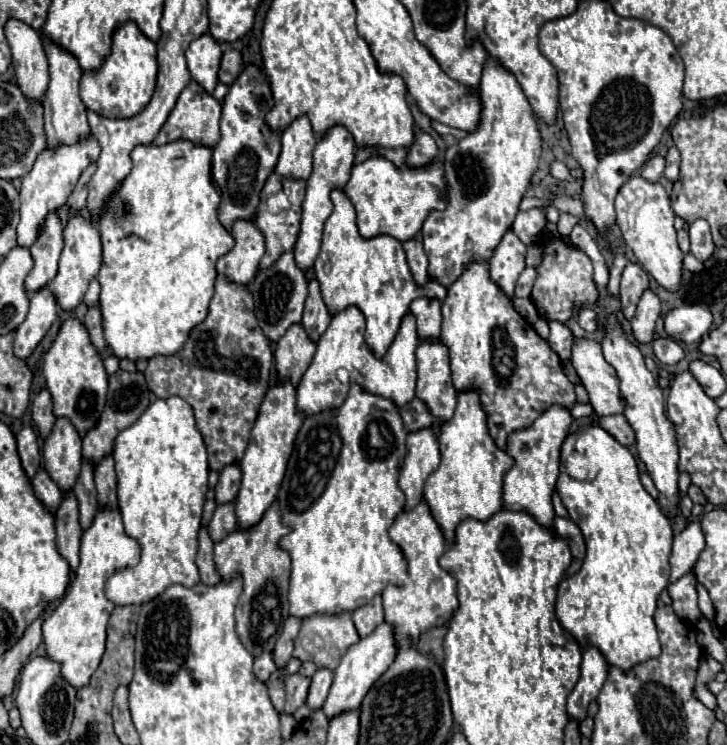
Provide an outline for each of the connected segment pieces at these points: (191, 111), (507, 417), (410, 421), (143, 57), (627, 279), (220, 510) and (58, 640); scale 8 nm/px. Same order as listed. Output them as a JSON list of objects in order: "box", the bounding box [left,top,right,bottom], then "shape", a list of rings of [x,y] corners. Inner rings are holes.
[{"box":[154,82,222,148],"shape":[[[190,82],[188,88],[180,94],[174,110],[170,112],[162,130],[158,132],[154,144],[162,146],[168,142],[174,142],[174,140],[190,140],[194,144],[214,148],[216,142],[220,140],[220,112],[222,112],[220,102],[214,96],[208,96],[196,82]]]},{"box":[442,264,576,450],"shape":[[[470,264],[464,274],[448,288],[448,296],[442,302],[442,344],[448,348],[456,392],[478,392],[482,410],[486,412],[488,432],[500,450],[506,450],[506,442],[512,432],[532,426],[532,422],[548,406],[558,404],[566,410],[572,410],[576,404],[574,384],[566,378],[558,354],[534,332],[534,328],[514,310],[510,298],[490,280],[488,264]]]},{"box":[400,398,434,432],"shape":[[[414,398],[406,406],[402,406],[400,416],[402,416],[406,432],[416,432],[416,430],[422,430],[424,426],[430,428],[434,424],[434,416],[426,408],[426,404],[418,398]]]},{"box":[80,22,156,118],"shape":[[[134,22],[116,28],[112,38],[112,54],[100,70],[84,72],[80,82],[80,98],[88,110],[106,118],[132,118],[146,108],[156,88],[156,44],[148,40]]]},{"box":[620,264,650,320],"shape":[[[628,264],[622,272],[620,282],[620,300],[622,300],[622,314],[626,320],[630,320],[636,312],[638,300],[644,294],[644,290],[650,288],[648,274],[638,264]]]},{"box":[208,502,236,542],"shape":[[[226,502],[216,508],[212,522],[208,524],[208,534],[212,534],[212,542],[224,540],[232,530],[236,528],[236,516],[234,516],[234,502]]]},{"box":[42,508,140,690],"shape":[[[100,508],[94,518],[94,524],[82,534],[80,566],[74,582],[68,594],[64,596],[62,604],[52,614],[48,614],[42,624],[42,640],[46,646],[46,656],[60,664],[60,676],[76,690],[88,686],[104,654],[106,624],[114,610],[114,604],[104,596],[104,584],[116,570],[132,568],[136,566],[138,560],[140,560],[140,546],[124,532],[120,512]]]}]

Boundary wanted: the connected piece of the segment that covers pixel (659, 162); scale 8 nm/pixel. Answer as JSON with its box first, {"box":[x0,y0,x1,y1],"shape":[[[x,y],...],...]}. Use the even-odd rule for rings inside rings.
{"box":[640,156,666,182],"shape":[[[654,156],[654,158],[650,158],[650,160],[642,166],[642,172],[640,172],[640,174],[642,174],[646,180],[656,182],[656,180],[662,176],[662,172],[664,172],[664,164],[666,164],[664,156]]]}

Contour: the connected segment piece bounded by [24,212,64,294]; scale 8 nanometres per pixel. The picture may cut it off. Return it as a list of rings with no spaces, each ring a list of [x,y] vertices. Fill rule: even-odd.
[[[52,212],[52,214],[48,214],[48,218],[40,230],[40,236],[30,246],[34,266],[24,280],[24,290],[28,294],[42,290],[44,286],[48,286],[54,280],[54,276],[58,274],[58,258],[60,258],[62,246],[64,246],[62,224],[60,224],[58,214]]]

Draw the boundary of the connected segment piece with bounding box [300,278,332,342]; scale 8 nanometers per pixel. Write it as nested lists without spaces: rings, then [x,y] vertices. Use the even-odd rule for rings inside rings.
[[[310,280],[308,284],[308,298],[306,298],[306,304],[304,304],[304,316],[302,316],[302,326],[308,334],[308,338],[312,338],[314,342],[318,342],[318,338],[324,334],[324,330],[328,328],[330,324],[330,314],[328,314],[328,308],[322,300],[322,294],[320,294],[320,286],[314,280]]]

